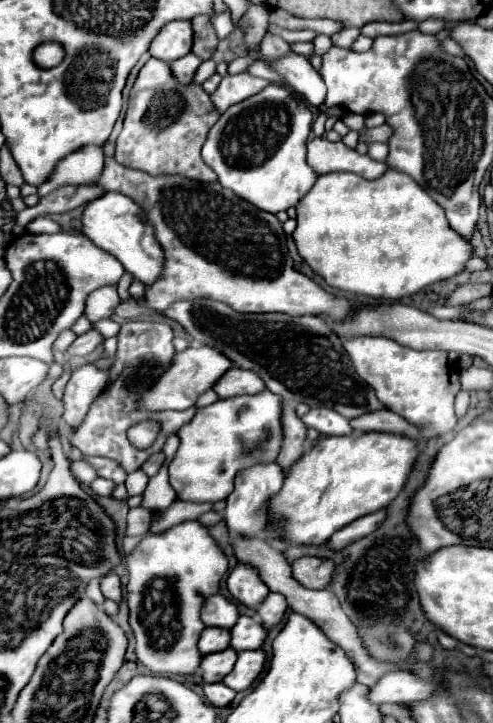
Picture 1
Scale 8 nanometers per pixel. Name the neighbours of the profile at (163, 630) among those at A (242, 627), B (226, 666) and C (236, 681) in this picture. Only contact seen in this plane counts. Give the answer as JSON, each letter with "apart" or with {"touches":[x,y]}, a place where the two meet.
{"A":"apart","B":{"touches":[200,664]},"C":"apart"}

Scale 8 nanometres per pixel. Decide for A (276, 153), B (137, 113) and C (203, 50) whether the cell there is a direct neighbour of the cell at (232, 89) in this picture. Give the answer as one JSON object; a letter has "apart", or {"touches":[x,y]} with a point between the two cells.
{"A":{"touches":[246,98]},"B":{"touches":[214,104]},"C":"apart"}

